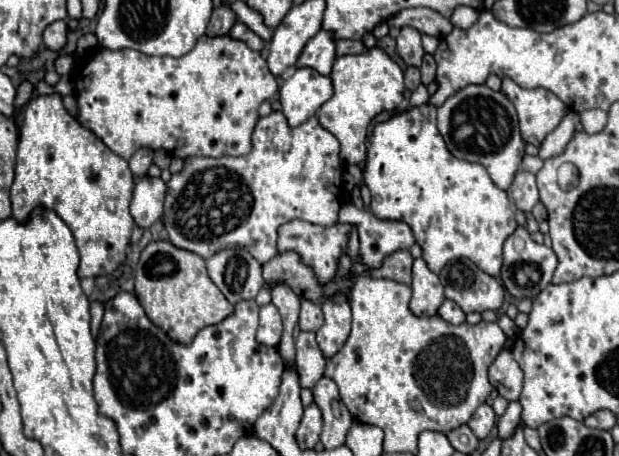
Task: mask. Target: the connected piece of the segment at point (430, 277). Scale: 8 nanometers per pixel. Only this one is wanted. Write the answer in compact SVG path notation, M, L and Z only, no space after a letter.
M422 258L414 260L412 266L412 300L410 310L414 316L434 316L444 300L444 288L434 272L428 270Z

